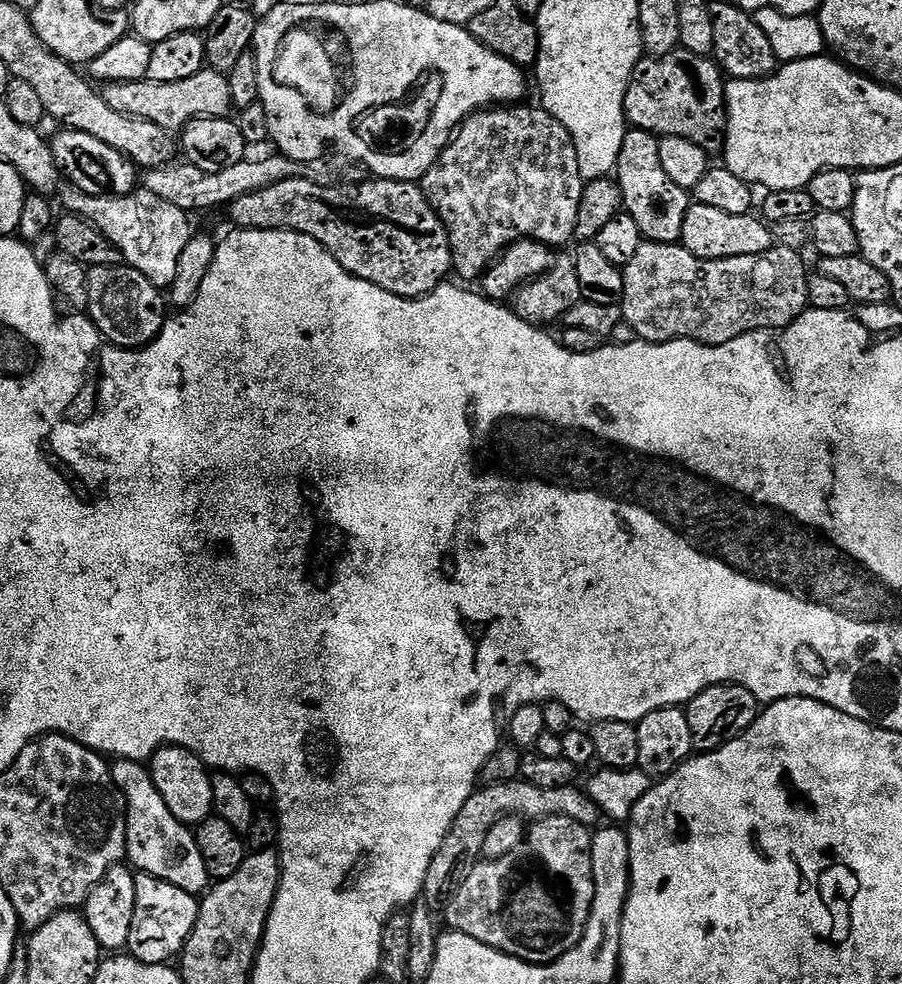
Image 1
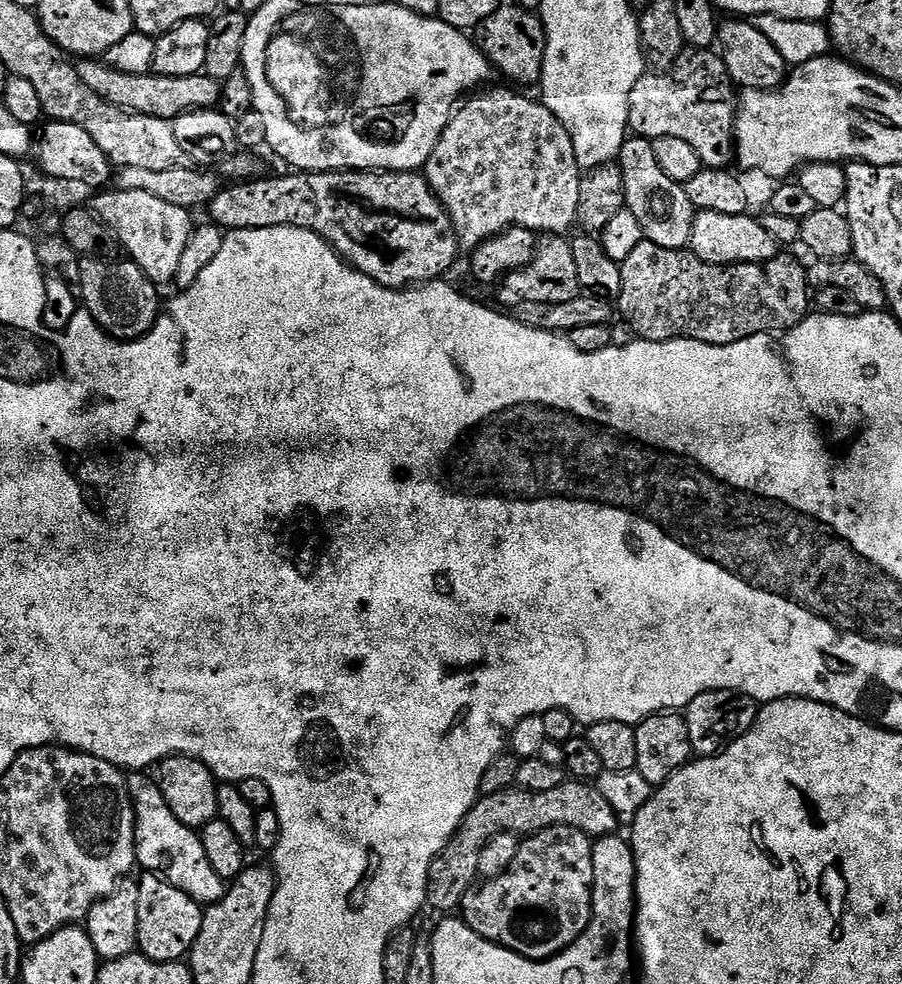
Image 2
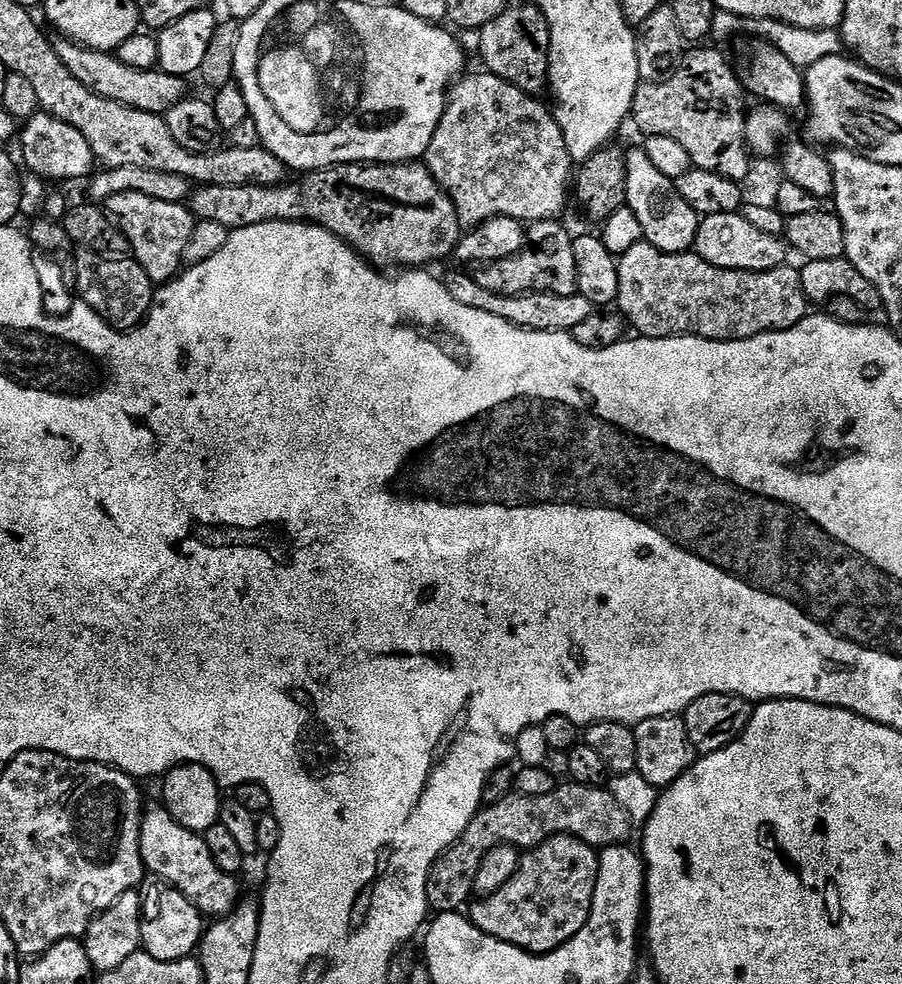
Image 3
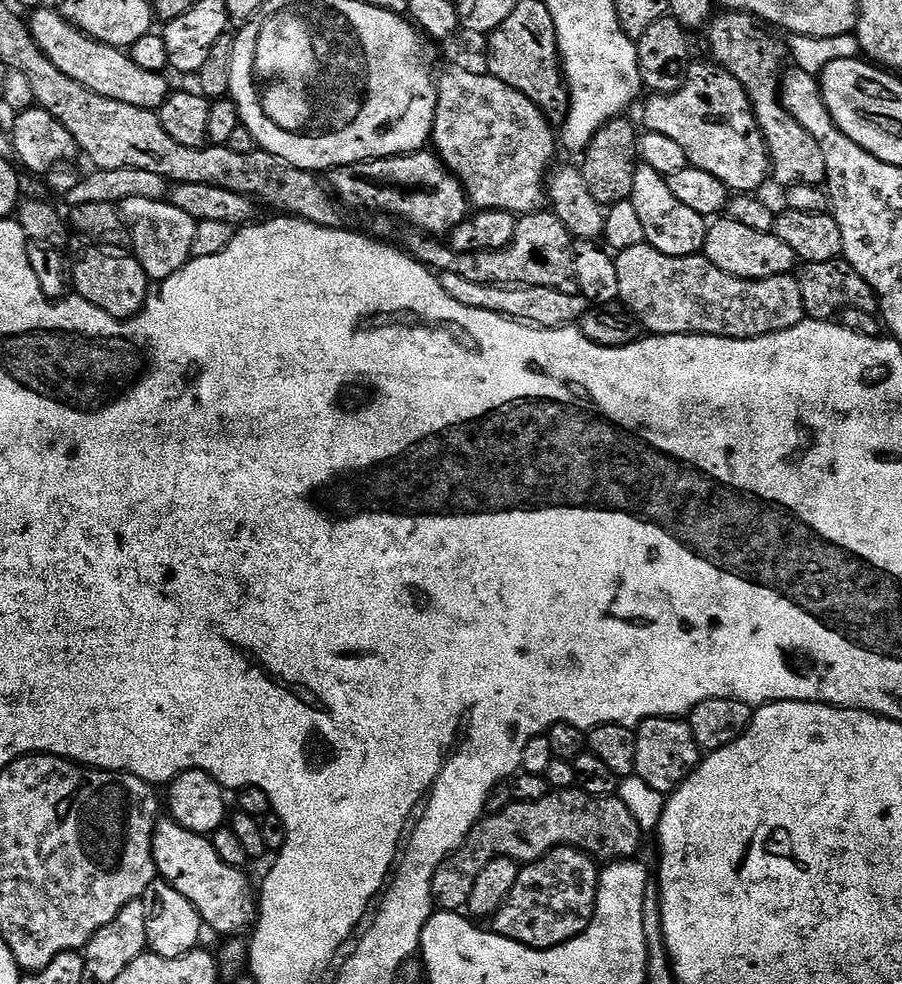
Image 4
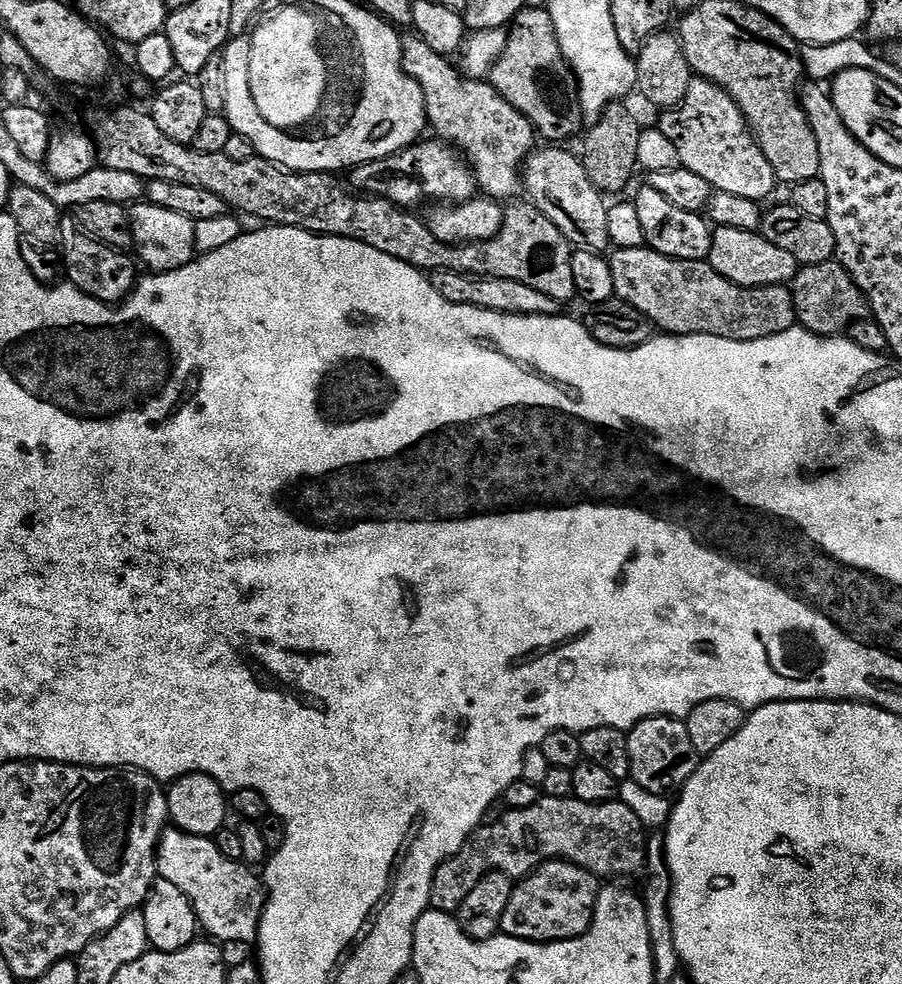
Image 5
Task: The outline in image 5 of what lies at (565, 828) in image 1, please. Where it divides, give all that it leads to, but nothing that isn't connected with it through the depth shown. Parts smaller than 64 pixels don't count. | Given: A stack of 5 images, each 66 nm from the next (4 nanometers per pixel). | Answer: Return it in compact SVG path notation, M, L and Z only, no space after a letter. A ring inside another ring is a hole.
M547 860L513 887L510 906L502 914L500 932L532 944L573 940L592 925L601 887L598 877L582 866L568 860Z

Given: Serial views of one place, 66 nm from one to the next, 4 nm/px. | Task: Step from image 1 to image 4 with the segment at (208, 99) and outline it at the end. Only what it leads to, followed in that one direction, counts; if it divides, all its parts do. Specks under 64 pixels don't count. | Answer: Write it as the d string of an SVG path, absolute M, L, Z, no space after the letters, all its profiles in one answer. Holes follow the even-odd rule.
M55 7L35 9L27 17L26 23L42 54L46 54L46 58L50 58L50 62L54 62L54 66L58 66L58 70L66 74L66 78L74 78L78 86L86 86L86 90L102 94L102 98L126 102L126 106L158 110L167 102L170 87L168 88L167 75L164 72L142 70L142 66L138 66L125 49L90 38L68 22Z

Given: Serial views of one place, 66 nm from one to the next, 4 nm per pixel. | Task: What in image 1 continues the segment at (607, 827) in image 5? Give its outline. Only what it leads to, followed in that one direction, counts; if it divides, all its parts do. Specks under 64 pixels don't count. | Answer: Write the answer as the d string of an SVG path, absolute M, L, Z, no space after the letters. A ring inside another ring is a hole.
M522 778L504 780L501 784L488 784L477 787L472 797L458 810L458 818L450 826L438 854L430 862L430 870L426 874L426 882L422 896L433 910L443 909L452 900L458 887L460 867L464 863L476 862L481 859L486 842L486 834L490 834L490 826L503 816L519 816L528 822L535 822L547 816L565 816L574 818L574 822L582 822L589 826L601 823L600 807L589 798L583 787L573 786L558 790L542 790L542 786L527 784Z

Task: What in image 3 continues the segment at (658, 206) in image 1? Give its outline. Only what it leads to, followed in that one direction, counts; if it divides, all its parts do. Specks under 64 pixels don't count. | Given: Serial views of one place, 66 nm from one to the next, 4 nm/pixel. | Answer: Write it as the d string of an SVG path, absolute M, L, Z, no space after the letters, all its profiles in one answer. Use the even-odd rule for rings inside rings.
M642 146L628 148L625 158L626 166L626 207L634 210L638 222L642 222L644 240L658 250L678 254L687 252L695 245L696 235L700 229L701 216L690 206L686 206L686 198L678 194L675 183L661 174L650 162L650 156Z

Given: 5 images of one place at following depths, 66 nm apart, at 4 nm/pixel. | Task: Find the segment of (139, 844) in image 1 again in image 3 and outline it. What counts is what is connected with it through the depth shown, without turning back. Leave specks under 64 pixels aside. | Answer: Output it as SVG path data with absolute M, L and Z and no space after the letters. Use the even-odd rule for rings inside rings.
M163 803L145 807L140 831L140 849L145 869L152 872L163 883L177 888L205 917L219 918L236 909L242 893L236 885L237 877L223 873L215 865L210 850L199 832L186 830L186 826L178 826L174 818L165 810Z

